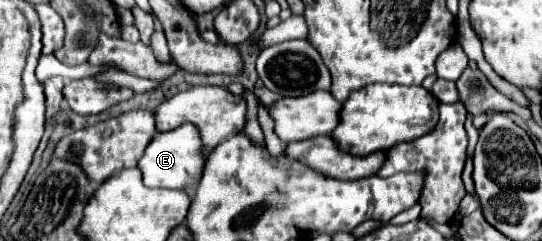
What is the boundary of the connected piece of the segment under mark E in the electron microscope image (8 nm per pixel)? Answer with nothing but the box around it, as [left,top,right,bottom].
[139,125,203,189]

